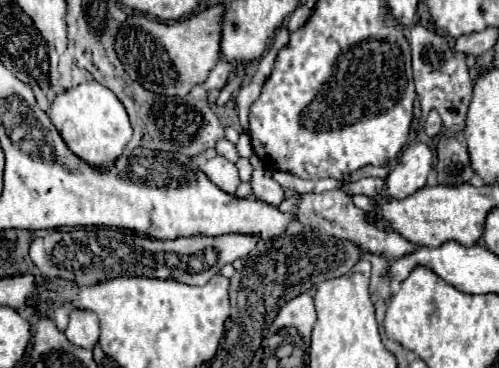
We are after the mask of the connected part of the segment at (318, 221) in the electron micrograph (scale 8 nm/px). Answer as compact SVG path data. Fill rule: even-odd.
M328 190L328 192L320 192L320 194L296 194L296 198L298 198L298 206L296 206L294 214L296 214L296 220L302 222L304 226L310 226L314 230L322 230L322 232L336 236L336 238L356 242L356 244L364 246L366 252L386 256L390 260L396 260L396 258L416 250L416 246L412 242L404 240L394 230L382 232L374 224L370 224L366 220L366 212L356 208L352 198L348 198L348 194L344 194L342 190Z

